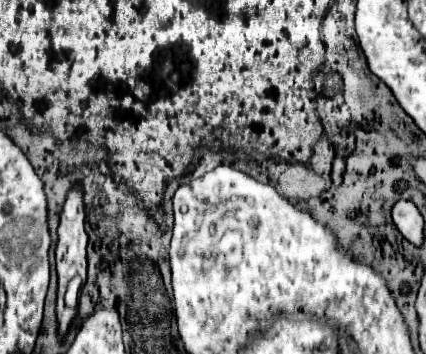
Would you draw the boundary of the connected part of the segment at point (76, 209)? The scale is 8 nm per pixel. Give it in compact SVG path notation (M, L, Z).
M74 183L66 195L66 201L60 211L60 227L58 227L58 245L56 245L56 271L58 271L58 303L56 303L56 313L58 313L58 331L60 335L66 335L70 321L76 315L76 309L70 309L64 303L64 293L68 283L80 275L86 279L86 243L88 235L84 231L84 201L82 201L82 183Z

